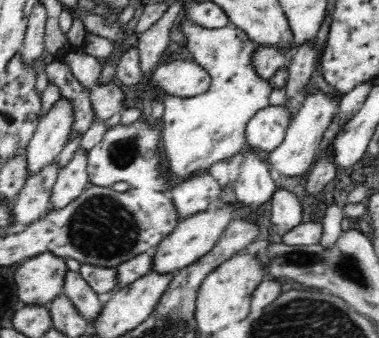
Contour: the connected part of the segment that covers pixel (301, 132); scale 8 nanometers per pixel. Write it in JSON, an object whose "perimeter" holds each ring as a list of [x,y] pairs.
{"perimeter":[[[321,91],[316,95],[309,95],[306,97],[304,104],[298,110],[297,115],[291,120],[284,140],[266,153],[266,162],[269,167],[269,172],[276,172],[282,178],[295,177],[302,175],[312,164],[316,148],[320,146],[320,140],[328,128],[328,124],[332,122],[332,116],[338,113],[338,102],[327,98]]]}

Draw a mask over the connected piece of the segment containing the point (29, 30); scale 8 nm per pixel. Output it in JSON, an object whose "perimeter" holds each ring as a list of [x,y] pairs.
{"perimeter":[[[35,4],[30,13],[28,26],[25,30],[23,44],[19,50],[20,61],[30,65],[45,54],[44,48],[44,23],[46,22],[46,9],[42,4]]]}

